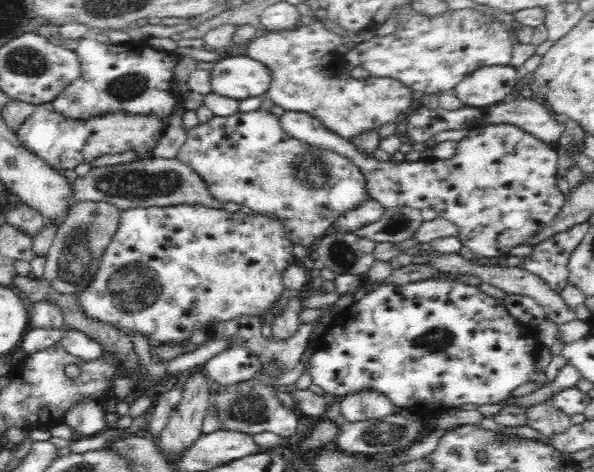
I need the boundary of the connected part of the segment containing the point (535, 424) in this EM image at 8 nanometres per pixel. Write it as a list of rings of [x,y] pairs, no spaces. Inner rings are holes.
[[[548,398],[543,403],[529,407],[525,413],[527,425],[549,437],[566,432],[572,426],[571,420],[565,412],[555,408],[553,404],[552,399]]]

